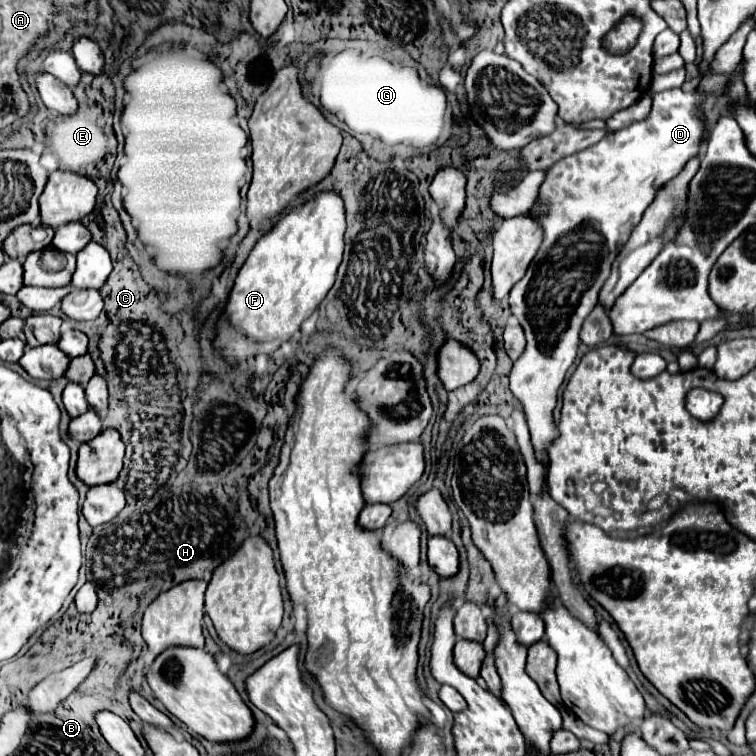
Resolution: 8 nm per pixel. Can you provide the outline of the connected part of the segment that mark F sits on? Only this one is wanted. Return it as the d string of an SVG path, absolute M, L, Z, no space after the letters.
M324 192L318 194L314 200L310 200L308 204L284 214L278 220L278 224L256 242L254 250L250 252L248 260L244 262L244 266L236 276L236 284L222 312L230 314L228 324L240 328L240 332L246 336L246 342L254 344L256 348L254 356L260 354L270 356L274 350L278 350L278 346L288 342L300 330L302 322L324 300L324 296L334 284L336 270L340 266L340 258L344 252L344 230L346 230L346 216L342 198L332 192Z

